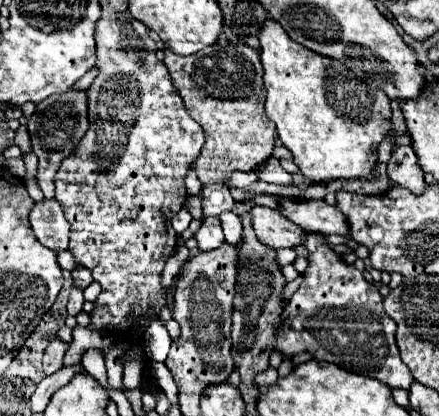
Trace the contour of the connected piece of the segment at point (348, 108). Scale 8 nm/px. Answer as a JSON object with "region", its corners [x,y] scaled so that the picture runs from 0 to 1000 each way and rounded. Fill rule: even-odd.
{"region":[[[610,43],[588,77],[592,96],[592,144],[601,159],[601,207],[610,221],[606,236],[606,279],[629,303],[629,317],[642,346],[670,370],[670,389],[683,413],[711,438],[743,438],[765,428],[843,428],[847,404],[861,385],[856,356],[888,322],[888,240],[879,226],[838,216],[829,197],[820,197],[779,149],[761,149],[756,139],[715,130],[697,120],[679,101],[670,101],[651,72]]]}

